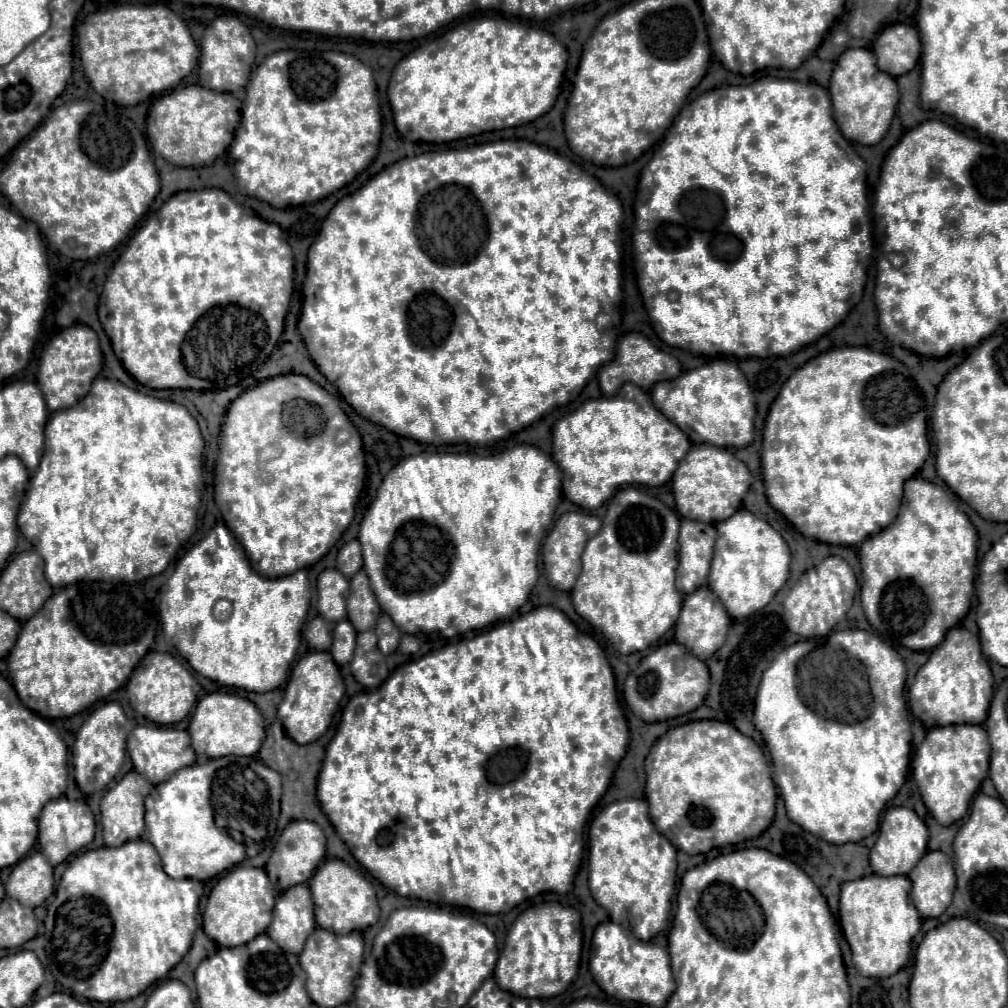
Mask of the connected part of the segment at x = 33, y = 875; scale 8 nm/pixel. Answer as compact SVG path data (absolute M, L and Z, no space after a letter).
M35 851L13 867L5 891L21 905L39 907L53 893L53 883L53 867L43 853Z

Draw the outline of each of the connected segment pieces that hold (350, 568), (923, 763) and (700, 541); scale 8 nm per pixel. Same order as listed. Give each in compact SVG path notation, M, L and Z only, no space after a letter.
M357 539L345 543L339 549L337 555L337 569L345 575L345 577L353 577L359 569L363 567L363 557L361 557L361 545Z
M949 725L949 727L933 727L927 731L925 741L919 745L919 749L915 751L915 757L913 757L913 779L919 787L919 793L927 805L927 809L937 819L937 823L951 825L951 823L959 821L961 817L965 817L977 787L987 777L989 753L991 753L991 747L989 747L987 731L981 725Z
M681 521L677 589L693 593L707 581L711 553L715 547L715 527L701 521Z

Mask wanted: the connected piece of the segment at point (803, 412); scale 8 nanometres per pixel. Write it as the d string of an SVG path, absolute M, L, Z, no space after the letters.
M839 347L839 349L831 349L827 353L817 355L815 359L811 359L803 367L799 367L787 379L787 383L781 387L781 393L773 401L773 405L769 409L769 417L765 421L763 449L761 449L761 467L763 467L763 481L765 481L769 503L779 513L783 513L805 537L811 537L815 541L829 543L829 545L857 547L867 537L877 535L879 531L883 531L897 517L897 511L899 511L899 505L901 505L901 497L903 497L903 483L905 483L905 479L913 477L923 467L925 459L931 453L931 445L929 445L929 437L927 437L927 418L929 418L930 412L926 407L926 401L923 399L918 385L917 379L913 377L913 371L907 369L903 363L899 363L895 353L891 353L891 355L877 353L877 351L871 351L867 347Z

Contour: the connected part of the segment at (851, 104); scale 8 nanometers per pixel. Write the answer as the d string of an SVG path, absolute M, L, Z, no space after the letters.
M847 49L839 57L831 75L829 95L833 101L833 117L843 137L861 145L875 145L885 137L899 101L896 80L877 69L875 55L869 49Z

